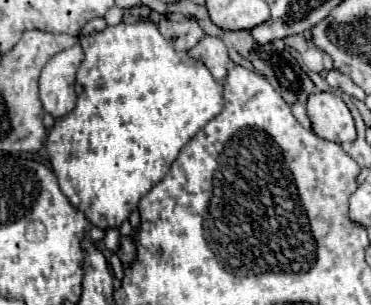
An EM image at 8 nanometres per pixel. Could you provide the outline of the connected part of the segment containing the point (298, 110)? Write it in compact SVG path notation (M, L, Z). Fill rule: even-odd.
M295 102L295 104L291 104L291 110L293 110L293 116L299 120L299 124L303 126L303 128L307 128L307 130L311 130L311 122L309 122L309 118L307 118L307 114L305 114L305 106L301 104L301 102Z

